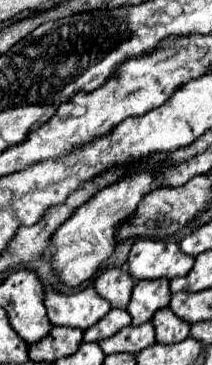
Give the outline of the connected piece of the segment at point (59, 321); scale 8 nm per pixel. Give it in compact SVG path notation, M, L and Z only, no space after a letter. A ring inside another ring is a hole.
M48 286L44 292L44 306L54 326L74 326L80 330L96 324L110 310L110 304L102 300L92 286L76 294L62 294Z

